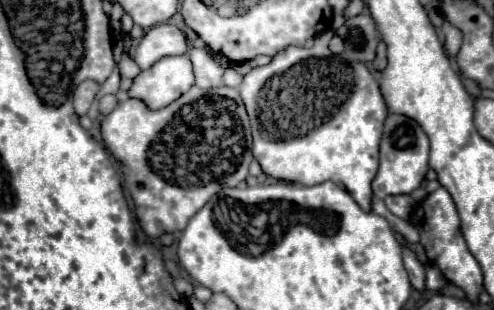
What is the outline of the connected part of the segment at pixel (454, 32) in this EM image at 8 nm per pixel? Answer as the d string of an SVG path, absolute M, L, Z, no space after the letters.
M444 22L442 28L440 28L440 32L442 32L442 36L444 36L444 50L446 50L446 54L448 54L450 58L454 58L454 56L458 54L458 50L460 50L460 44L462 44L462 34L460 34L460 30L454 28L452 24Z

